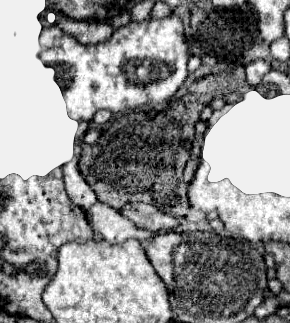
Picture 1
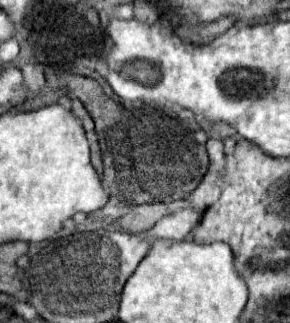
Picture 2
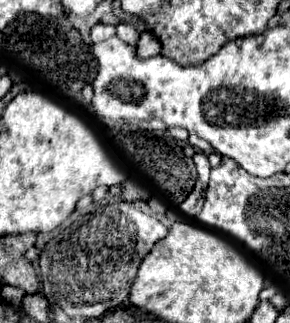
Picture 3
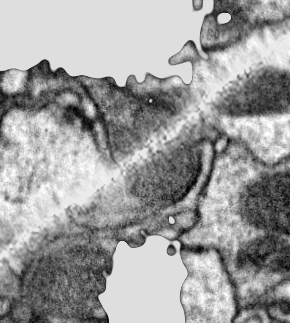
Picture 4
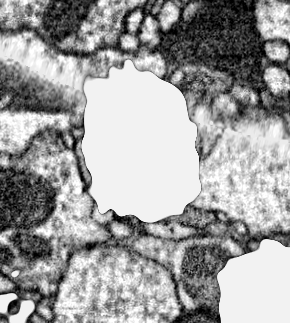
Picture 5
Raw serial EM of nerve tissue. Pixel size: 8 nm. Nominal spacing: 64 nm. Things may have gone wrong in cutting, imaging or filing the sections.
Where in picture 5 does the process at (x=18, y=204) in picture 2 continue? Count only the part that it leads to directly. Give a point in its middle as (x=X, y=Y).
(x=262, y=172)

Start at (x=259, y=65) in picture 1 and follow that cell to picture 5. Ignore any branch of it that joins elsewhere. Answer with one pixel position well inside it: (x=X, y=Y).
(x=247, y=96)

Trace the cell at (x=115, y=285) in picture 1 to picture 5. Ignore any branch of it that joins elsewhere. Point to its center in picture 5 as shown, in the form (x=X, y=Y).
(x=114, y=306)

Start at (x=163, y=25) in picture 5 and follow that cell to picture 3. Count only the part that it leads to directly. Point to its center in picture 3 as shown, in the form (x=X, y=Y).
(x=99, y=33)

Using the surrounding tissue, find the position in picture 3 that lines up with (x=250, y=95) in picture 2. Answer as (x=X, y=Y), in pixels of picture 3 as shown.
(x=231, y=118)

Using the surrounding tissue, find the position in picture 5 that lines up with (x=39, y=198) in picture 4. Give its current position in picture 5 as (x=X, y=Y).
(x=269, y=205)

